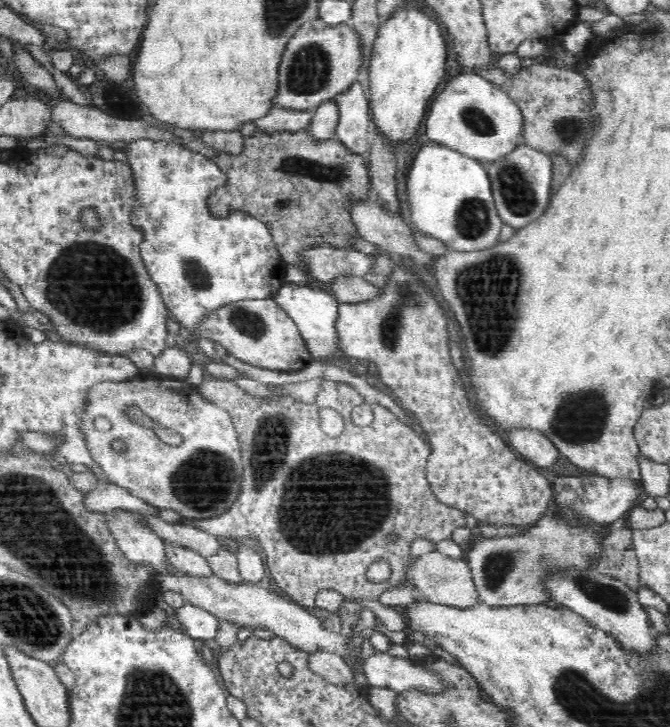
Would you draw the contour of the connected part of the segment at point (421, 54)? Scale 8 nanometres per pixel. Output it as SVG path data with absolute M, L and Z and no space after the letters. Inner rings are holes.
M410 2L402 3L379 28L370 55L370 66L363 76L367 80L367 92L374 114L376 132L392 144L400 144L416 134L425 120L430 98L436 94L446 74L446 39L434 18L426 16L422 9Z

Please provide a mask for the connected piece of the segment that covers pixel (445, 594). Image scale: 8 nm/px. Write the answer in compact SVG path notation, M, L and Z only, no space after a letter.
M437 550L413 557L407 560L404 574L416 586L424 600L462 609L481 602L472 578L470 565L467 564L464 557L456 559L439 553Z

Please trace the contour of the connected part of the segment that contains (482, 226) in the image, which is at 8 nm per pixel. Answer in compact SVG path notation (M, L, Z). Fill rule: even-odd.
M426 144L420 148L408 177L410 216L416 231L442 241L449 250L463 253L489 249L499 242L504 222L494 205L485 163L448 146Z

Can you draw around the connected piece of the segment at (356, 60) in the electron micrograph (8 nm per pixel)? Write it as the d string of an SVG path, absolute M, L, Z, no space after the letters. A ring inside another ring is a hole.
M320 19L304 22L282 53L277 72L280 90L274 106L290 110L314 109L360 80L362 66L362 38L354 27L345 23L330 26Z

